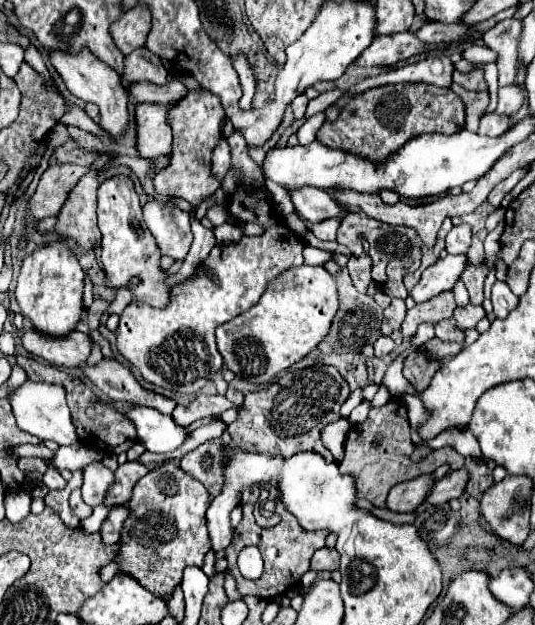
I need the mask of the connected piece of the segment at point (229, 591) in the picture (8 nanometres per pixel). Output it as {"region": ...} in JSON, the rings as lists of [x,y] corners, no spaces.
{"region":[[[228,570],[224,571],[224,575],[225,575],[224,588],[225,588],[228,600],[234,601],[237,599],[241,599],[242,596],[240,596],[240,594],[238,594],[238,591],[236,590],[236,581],[234,577],[230,574]]]}

